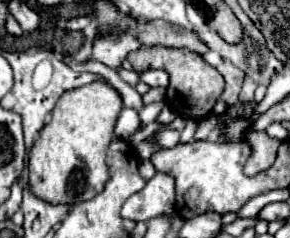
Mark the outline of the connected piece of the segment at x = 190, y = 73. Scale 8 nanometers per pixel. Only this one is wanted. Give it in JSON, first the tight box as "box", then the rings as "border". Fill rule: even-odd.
{"box":[126,46,224,120],"border":[[[152,46],[152,48],[138,48],[128,54],[126,58],[134,72],[136,70],[150,70],[150,68],[162,68],[170,74],[170,86],[168,86],[168,98],[178,98],[178,114],[192,120],[202,120],[212,112],[214,102],[220,98],[224,90],[224,78],[222,74],[210,66],[200,54],[194,54],[190,50],[178,50],[178,48],[166,48],[166,46]]]}

